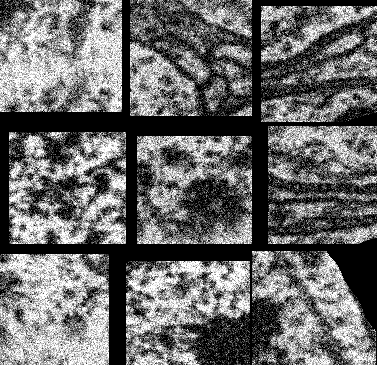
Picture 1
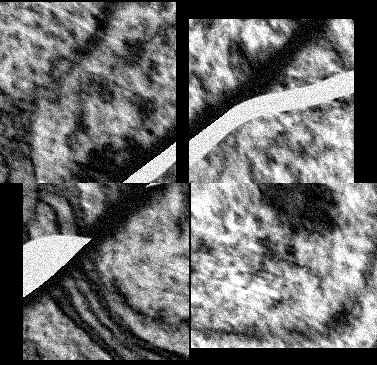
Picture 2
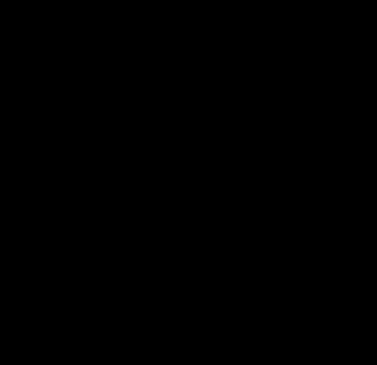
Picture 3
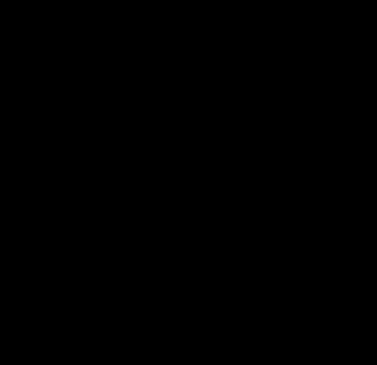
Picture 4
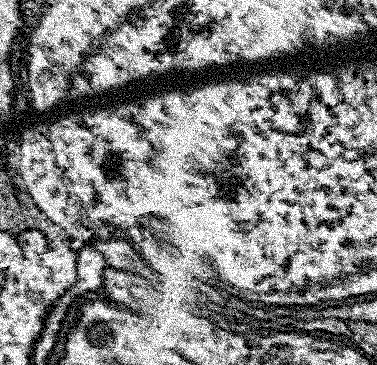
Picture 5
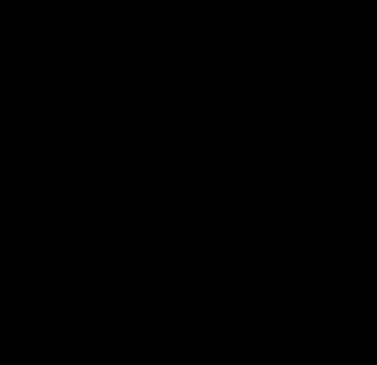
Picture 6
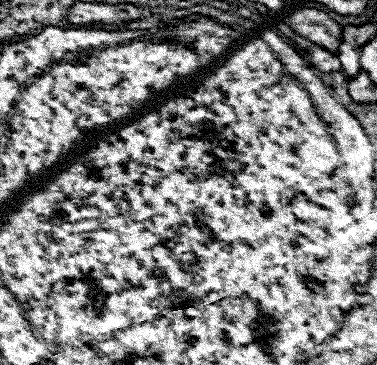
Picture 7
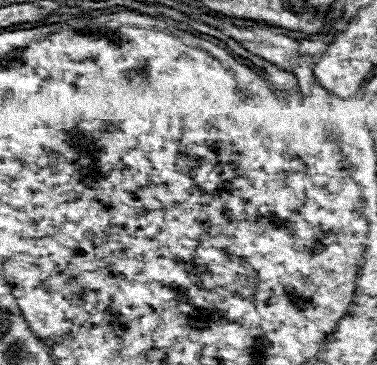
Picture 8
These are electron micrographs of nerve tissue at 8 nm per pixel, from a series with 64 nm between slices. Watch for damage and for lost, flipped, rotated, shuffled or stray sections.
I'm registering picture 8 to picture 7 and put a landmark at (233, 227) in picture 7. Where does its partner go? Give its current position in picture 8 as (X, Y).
(247, 242)

